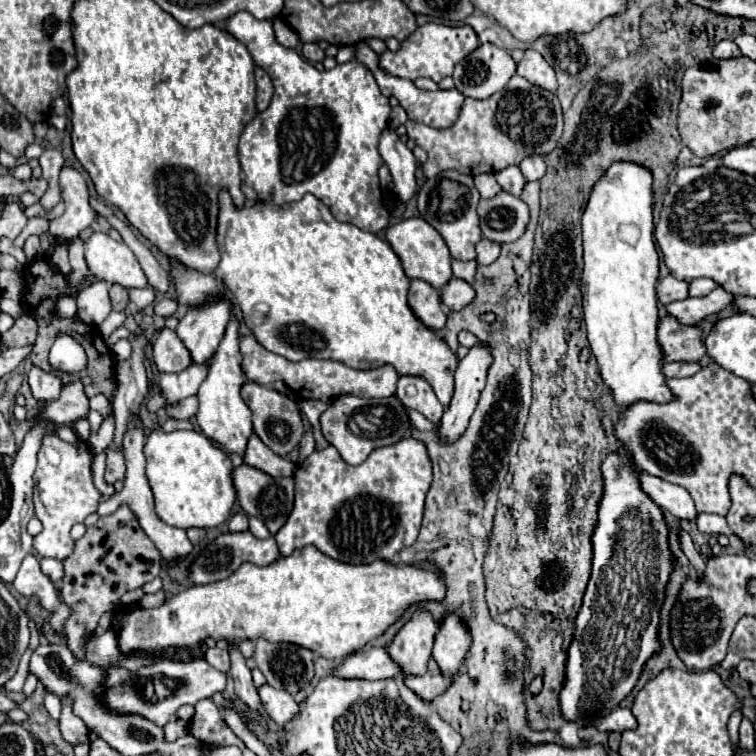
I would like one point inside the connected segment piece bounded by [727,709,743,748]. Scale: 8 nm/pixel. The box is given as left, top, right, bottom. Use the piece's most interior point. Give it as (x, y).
(735, 719)

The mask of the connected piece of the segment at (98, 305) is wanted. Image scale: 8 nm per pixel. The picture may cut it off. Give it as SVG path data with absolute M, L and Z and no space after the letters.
M99 280L79 292L77 296L77 312L83 322L97 326L101 324L109 312L111 312L111 302L109 302L109 284Z

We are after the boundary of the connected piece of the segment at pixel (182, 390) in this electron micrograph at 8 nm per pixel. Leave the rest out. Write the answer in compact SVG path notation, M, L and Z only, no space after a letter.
M207 360L207 364L195 364L189 366L187 370L179 372L179 374L161 374L159 376L159 384L165 392L165 398L169 404L179 402L191 394L197 394L201 382L207 376L207 368L209 368L211 360Z

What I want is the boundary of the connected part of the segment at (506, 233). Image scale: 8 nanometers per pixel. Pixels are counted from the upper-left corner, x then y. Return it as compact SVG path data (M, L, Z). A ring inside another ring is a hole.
M503 190L489 200L481 200L477 212L481 216L483 236L499 244L515 242L529 224L527 204Z

